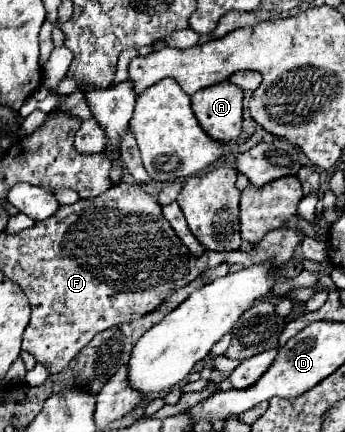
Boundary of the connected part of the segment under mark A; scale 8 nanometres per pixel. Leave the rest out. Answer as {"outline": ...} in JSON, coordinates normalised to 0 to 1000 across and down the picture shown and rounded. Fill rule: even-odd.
{"outline":[[[661,185],[591,204],[557,222],[557,255],[586,301],[655,333],[701,301],[701,204]]]}

